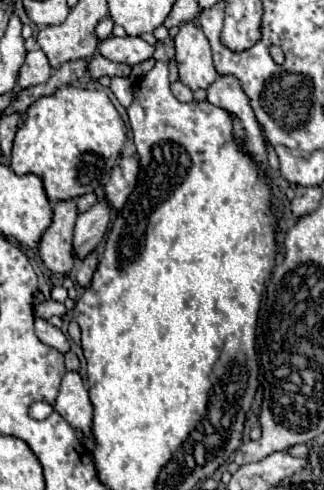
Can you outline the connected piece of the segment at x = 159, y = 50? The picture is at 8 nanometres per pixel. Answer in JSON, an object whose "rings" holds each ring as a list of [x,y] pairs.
{"rings":[[[162,43],[156,45],[156,51],[154,51],[154,59],[156,59],[156,61],[170,63],[172,57],[174,57],[174,47],[172,47],[172,45],[162,45]]]}

